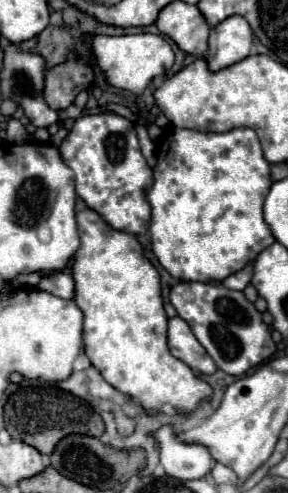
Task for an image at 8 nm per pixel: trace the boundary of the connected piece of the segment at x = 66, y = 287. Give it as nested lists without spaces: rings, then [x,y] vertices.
[[[57,271],[57,273],[51,273],[51,275],[43,277],[37,287],[39,289],[47,289],[49,293],[55,293],[57,297],[71,299],[73,297],[73,291],[75,291],[75,281],[73,281],[73,275],[71,273]]]

